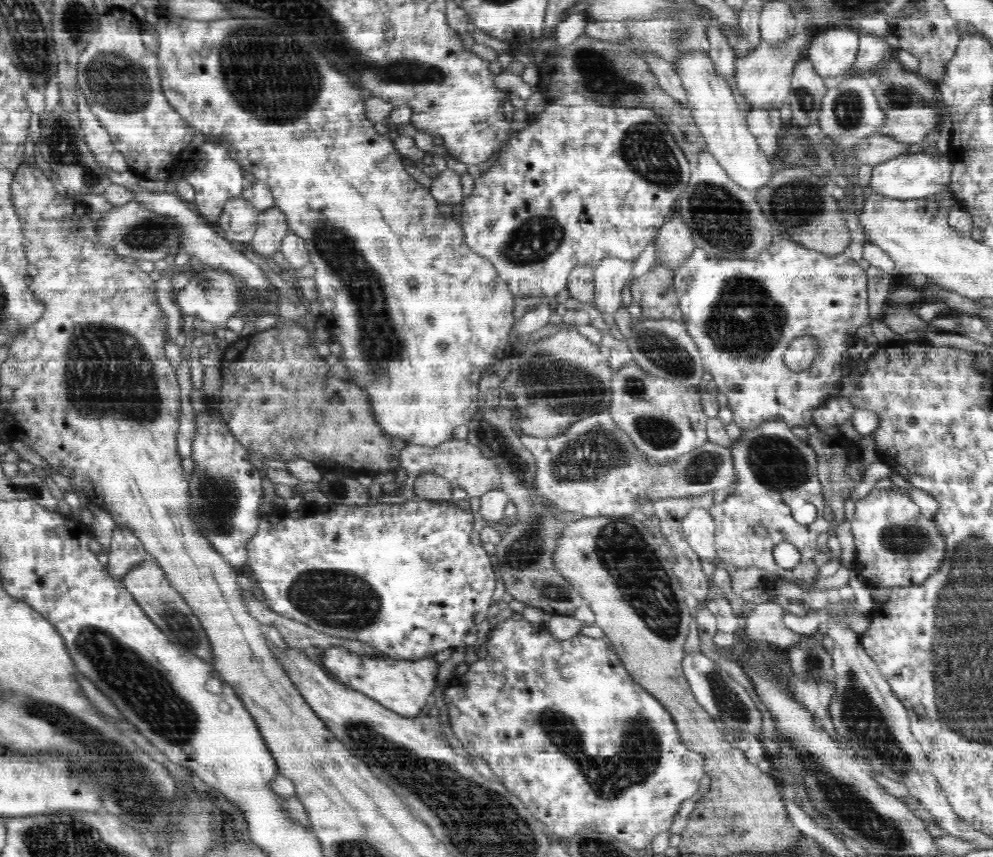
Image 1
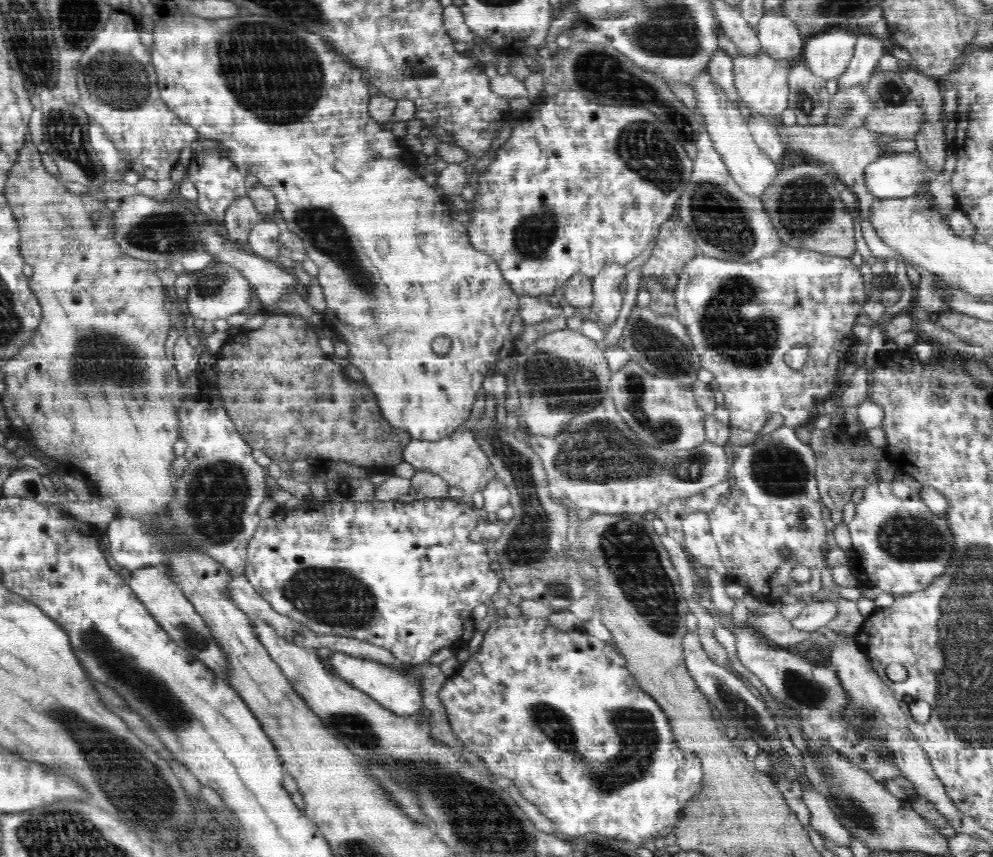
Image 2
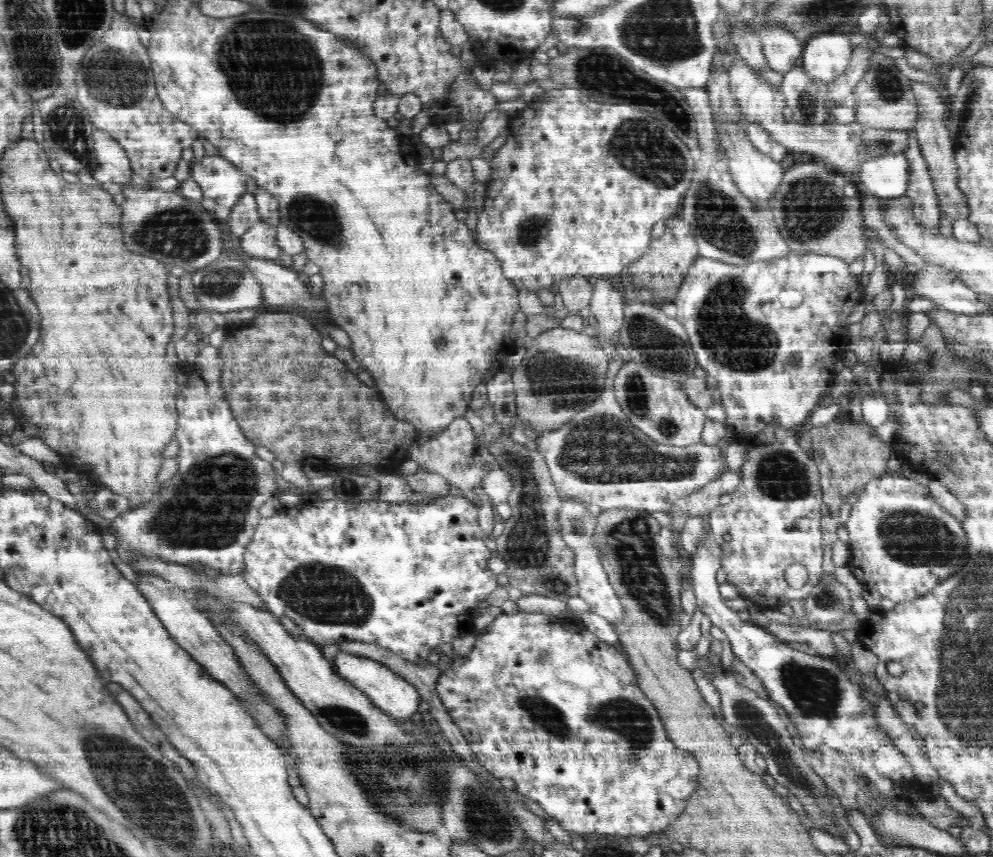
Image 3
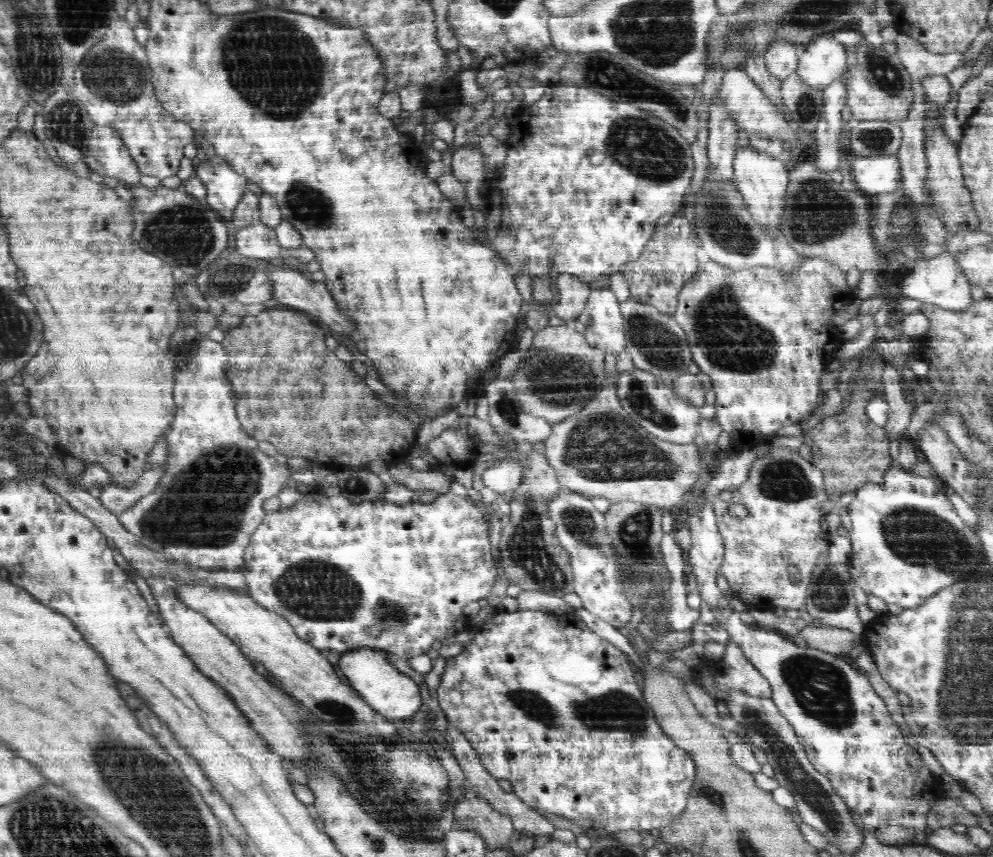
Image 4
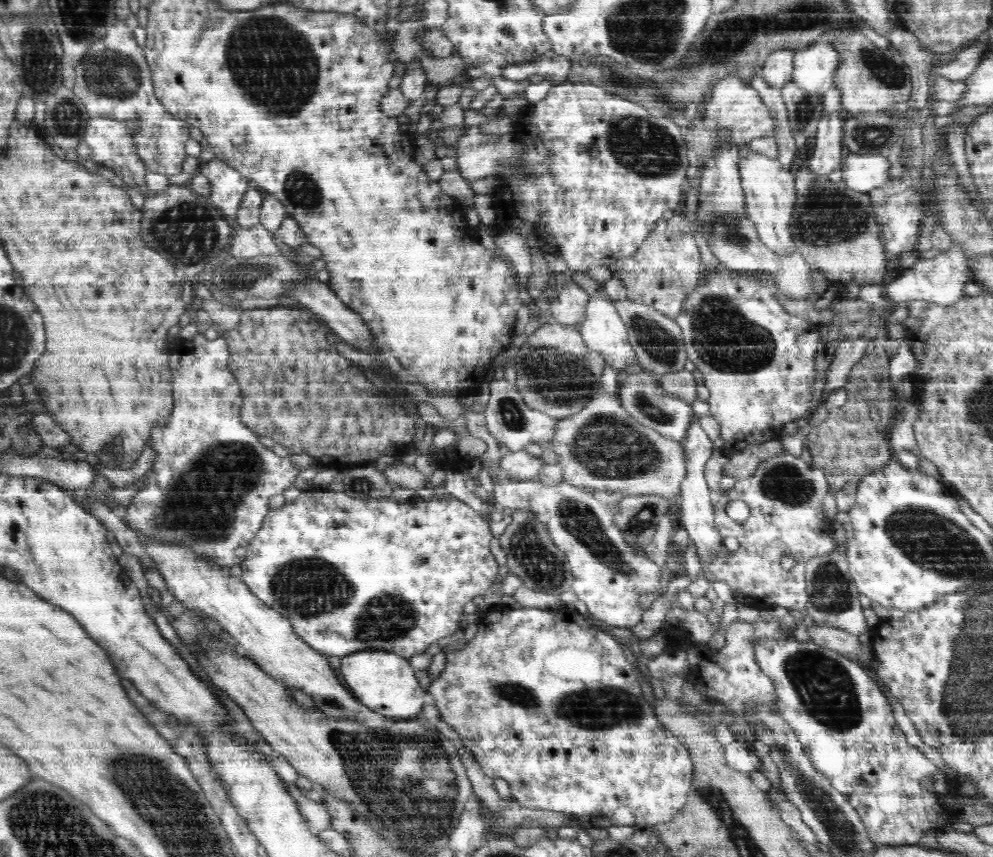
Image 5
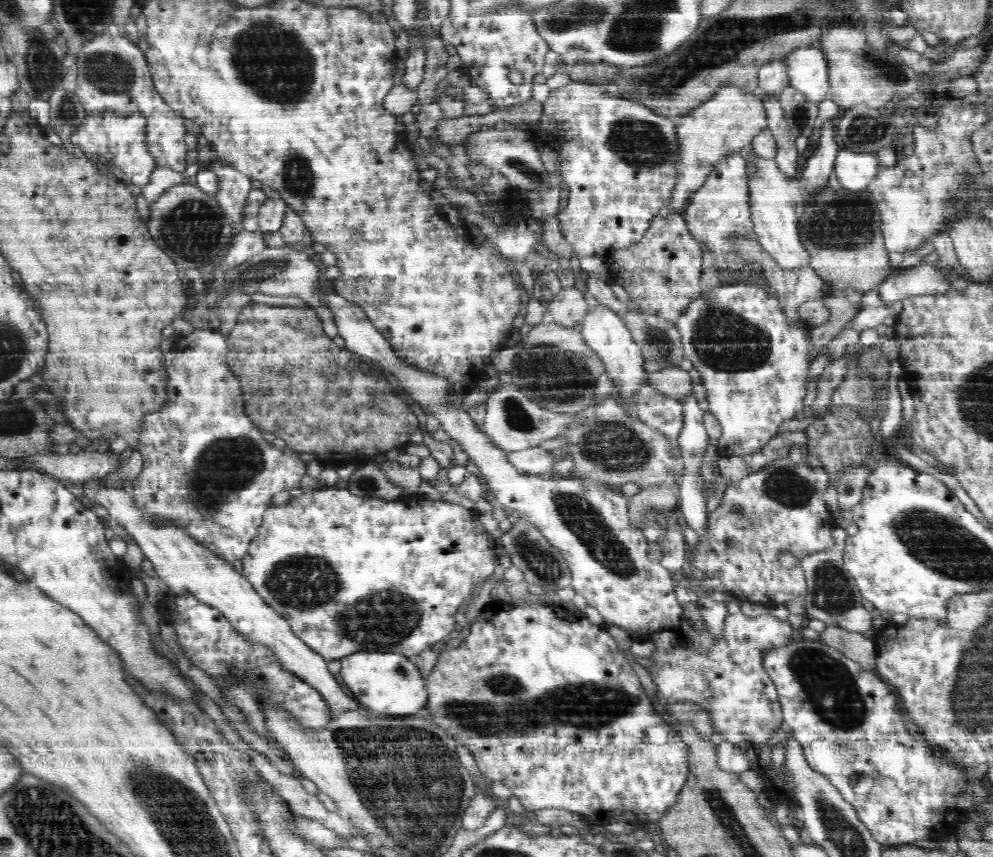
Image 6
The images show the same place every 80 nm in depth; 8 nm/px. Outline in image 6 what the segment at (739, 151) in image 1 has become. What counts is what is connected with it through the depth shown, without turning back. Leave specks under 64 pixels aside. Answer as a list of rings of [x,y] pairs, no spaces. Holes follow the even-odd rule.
[[[758,157],[748,164],[749,209],[757,240],[781,267],[809,265],[810,255],[800,242],[798,221],[804,214],[803,188],[799,178],[784,175],[775,159]]]

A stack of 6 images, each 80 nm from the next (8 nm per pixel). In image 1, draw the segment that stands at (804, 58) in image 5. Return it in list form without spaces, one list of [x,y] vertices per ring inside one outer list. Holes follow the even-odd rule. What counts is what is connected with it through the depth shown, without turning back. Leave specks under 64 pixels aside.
[[[848,27],[827,28],[812,39],[806,58],[823,79],[840,79],[856,63],[859,36],[858,31]]]

